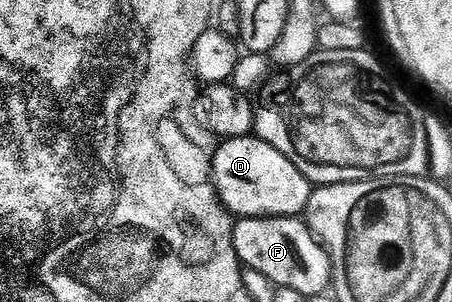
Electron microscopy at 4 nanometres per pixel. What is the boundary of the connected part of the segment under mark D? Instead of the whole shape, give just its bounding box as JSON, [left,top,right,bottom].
[210,135,313,218]

